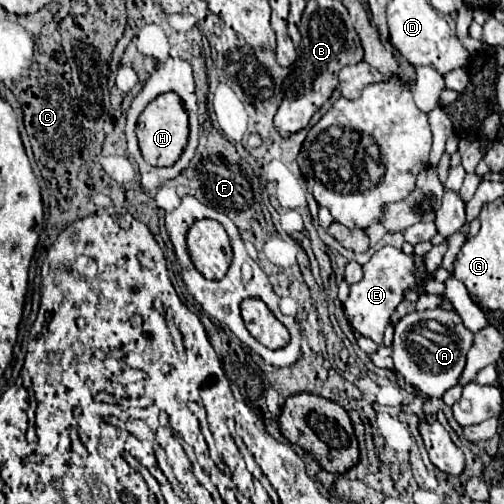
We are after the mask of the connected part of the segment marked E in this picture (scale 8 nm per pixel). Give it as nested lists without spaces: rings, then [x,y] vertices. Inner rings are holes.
[[[381,247],[373,253],[373,257],[363,265],[363,279],[355,285],[351,285],[351,293],[347,301],[343,303],[347,319],[351,327],[361,333],[363,337],[369,337],[377,345],[383,343],[383,331],[389,325],[391,313],[397,309],[397,305],[403,301],[403,291],[411,289],[415,285],[415,265],[413,257],[405,255],[403,251],[395,247]]]

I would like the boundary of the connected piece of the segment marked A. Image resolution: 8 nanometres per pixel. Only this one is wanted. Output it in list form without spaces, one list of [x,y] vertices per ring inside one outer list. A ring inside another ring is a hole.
[[[431,309],[431,311],[413,311],[399,319],[395,325],[393,339],[393,363],[395,371],[403,375],[407,383],[425,393],[425,397],[441,399],[443,393],[459,383],[459,377],[465,369],[467,351],[473,345],[473,333],[463,325],[461,317],[455,311]],[[429,321],[437,321],[441,331],[431,331]]]

